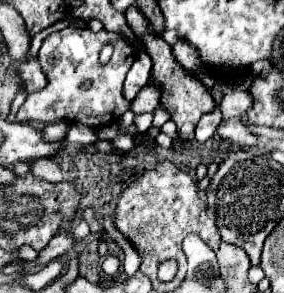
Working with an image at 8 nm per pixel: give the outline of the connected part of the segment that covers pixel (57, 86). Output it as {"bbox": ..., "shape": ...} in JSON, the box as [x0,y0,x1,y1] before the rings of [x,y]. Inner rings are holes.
{"bbox":[18,28,136,128],"shape":[[[64,28],[60,32],[50,34],[38,52],[38,62],[42,72],[46,74],[48,82],[42,90],[28,94],[24,104],[18,110],[18,120],[22,122],[80,122],[90,128],[106,126],[116,122],[126,110],[130,110],[130,102],[124,98],[124,78],[134,64],[136,52],[134,48],[120,36],[106,30],[98,34],[90,32],[88,28]],[[110,42],[114,46],[114,54],[108,64],[98,62],[100,46]],[[84,80],[92,80],[92,88],[82,90],[80,84]]]}

